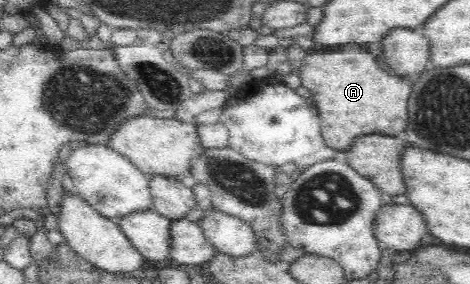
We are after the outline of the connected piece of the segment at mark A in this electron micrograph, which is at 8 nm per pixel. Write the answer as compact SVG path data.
M350 43L324 51L310 52L299 69L301 86L311 93L320 117L320 131L326 145L342 156L356 137L370 134L404 136L408 127L407 101L411 83L380 68L366 47Z

